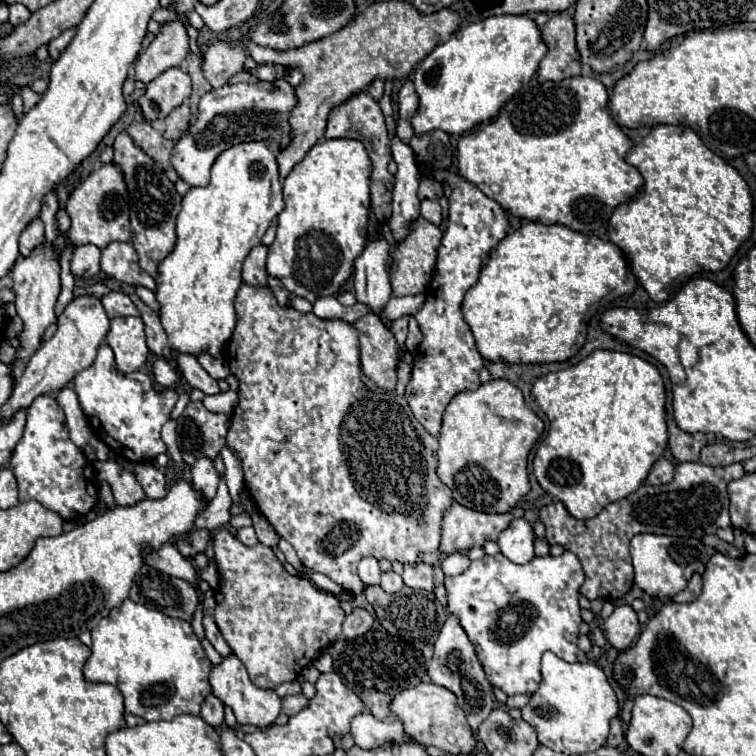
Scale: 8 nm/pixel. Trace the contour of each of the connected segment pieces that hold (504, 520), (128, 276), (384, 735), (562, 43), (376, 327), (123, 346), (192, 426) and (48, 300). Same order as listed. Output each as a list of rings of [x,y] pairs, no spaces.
[[[452,502],[450,510],[442,516],[442,540],[438,550],[442,554],[452,554],[484,546],[488,540],[496,540],[512,518],[523,517],[524,513],[517,506],[506,514],[486,514]]]
[[[112,242],[106,248],[102,248],[102,272],[126,284],[146,286],[152,292],[158,286],[154,278],[148,276],[138,266],[138,254],[132,248],[132,244],[126,244],[126,242]]]
[[[362,712],[352,720],[352,736],[356,746],[360,746],[362,750],[376,750],[388,744],[414,742],[414,738],[404,732],[398,718],[392,722],[384,722],[374,718],[370,712]]]
[[[556,12],[540,28],[542,40],[548,46],[548,54],[542,58],[536,80],[560,82],[580,74],[580,56],[574,42],[574,20],[566,12]]]
[[[366,314],[354,322],[360,332],[360,362],[362,372],[384,390],[396,388],[398,344],[390,328],[376,316]]]
[[[112,318],[110,332],[106,336],[106,344],[116,354],[116,366],[120,372],[128,374],[138,370],[148,360],[148,346],[144,334],[142,318]]]
[[[190,402],[178,418],[176,428],[184,462],[192,466],[200,456],[208,456],[214,460],[226,444],[228,428],[228,414],[214,414],[206,410],[202,402]]]
[[[64,234],[58,236],[56,240],[56,250],[52,250],[48,244],[38,246],[32,256],[18,260],[12,268],[12,278],[14,278],[14,306],[16,306],[16,314],[22,318],[22,332],[18,334],[20,346],[16,348],[16,360],[10,364],[12,368],[12,380],[14,384],[20,380],[30,356],[40,348],[42,344],[42,334],[44,330],[56,322],[56,314],[54,314],[54,304],[58,300],[60,294],[60,252],[64,246]]]

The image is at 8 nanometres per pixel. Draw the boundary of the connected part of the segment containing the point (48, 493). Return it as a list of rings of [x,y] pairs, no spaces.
[[[48,394],[38,396],[28,408],[24,436],[10,460],[10,470],[18,480],[20,500],[38,500],[42,506],[54,510],[64,520],[76,520],[88,514],[96,506],[98,494],[94,468],[86,466],[88,460],[84,452],[68,438],[68,430],[64,428],[64,412],[58,402]]]

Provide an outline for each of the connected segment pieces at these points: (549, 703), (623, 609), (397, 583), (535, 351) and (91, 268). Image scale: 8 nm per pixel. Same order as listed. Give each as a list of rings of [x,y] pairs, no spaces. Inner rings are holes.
[[[554,652],[542,656],[542,682],[522,708],[522,718],[538,732],[542,746],[564,754],[586,754],[606,744],[610,720],[618,716],[618,698],[606,674],[592,662],[570,664]]]
[[[628,604],[618,606],[604,622],[606,640],[618,650],[626,650],[634,642],[638,632],[640,632],[640,622],[636,618],[636,612]]]
[[[390,570],[390,572],[384,572],[384,574],[382,574],[380,586],[382,586],[386,592],[398,592],[398,590],[404,586],[404,582],[402,582],[402,576],[400,576],[400,574],[396,574],[394,570]]]
[[[528,222],[510,232],[484,264],[476,286],[466,292],[464,318],[472,328],[480,354],[490,362],[542,364],[564,362],[578,354],[587,336],[586,312],[598,304],[610,290],[622,286],[628,278],[624,252],[598,236],[584,236],[562,224]]]
[[[94,244],[76,246],[70,260],[70,268],[74,276],[84,276],[84,278],[96,276],[100,272],[100,248]]]

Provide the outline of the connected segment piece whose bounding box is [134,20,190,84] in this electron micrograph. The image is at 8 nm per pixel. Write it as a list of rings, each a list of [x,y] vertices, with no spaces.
[[[182,20],[160,24],[160,32],[134,64],[136,80],[148,84],[170,66],[180,66],[188,54],[188,32]]]

